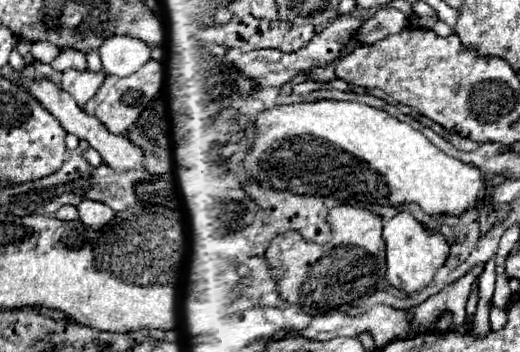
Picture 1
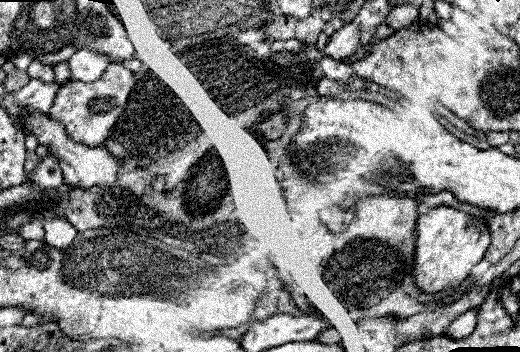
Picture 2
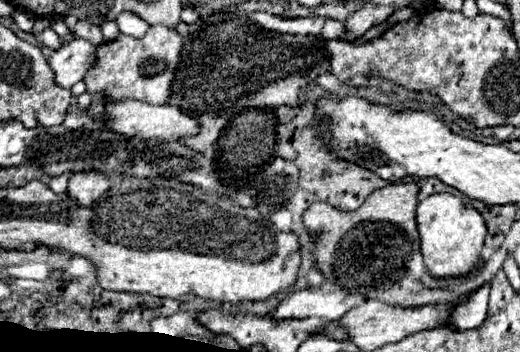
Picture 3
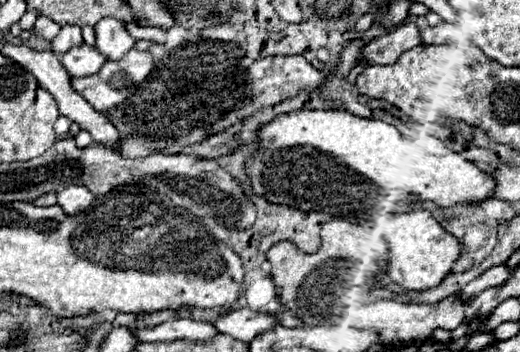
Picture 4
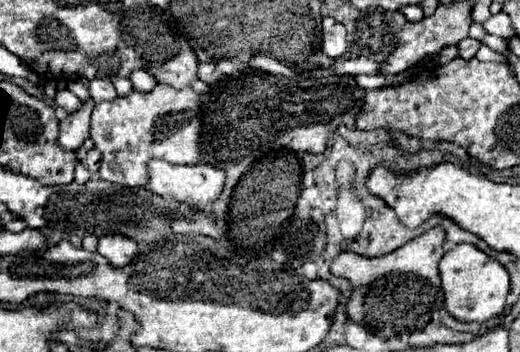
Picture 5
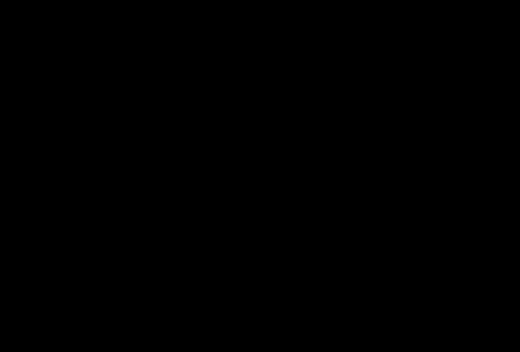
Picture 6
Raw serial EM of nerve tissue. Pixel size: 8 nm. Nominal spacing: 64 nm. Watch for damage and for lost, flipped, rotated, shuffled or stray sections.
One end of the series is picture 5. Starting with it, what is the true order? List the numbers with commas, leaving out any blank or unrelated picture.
5, 3, 2, 1, 4

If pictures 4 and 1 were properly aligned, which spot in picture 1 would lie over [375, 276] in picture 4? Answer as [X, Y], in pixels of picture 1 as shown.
[372, 280]

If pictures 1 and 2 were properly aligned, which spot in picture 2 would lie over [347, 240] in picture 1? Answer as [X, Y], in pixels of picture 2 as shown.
[363, 233]

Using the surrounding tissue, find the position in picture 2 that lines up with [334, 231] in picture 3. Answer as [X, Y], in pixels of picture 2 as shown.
[325, 249]

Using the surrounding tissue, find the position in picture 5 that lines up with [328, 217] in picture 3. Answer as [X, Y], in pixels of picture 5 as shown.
[352, 270]

